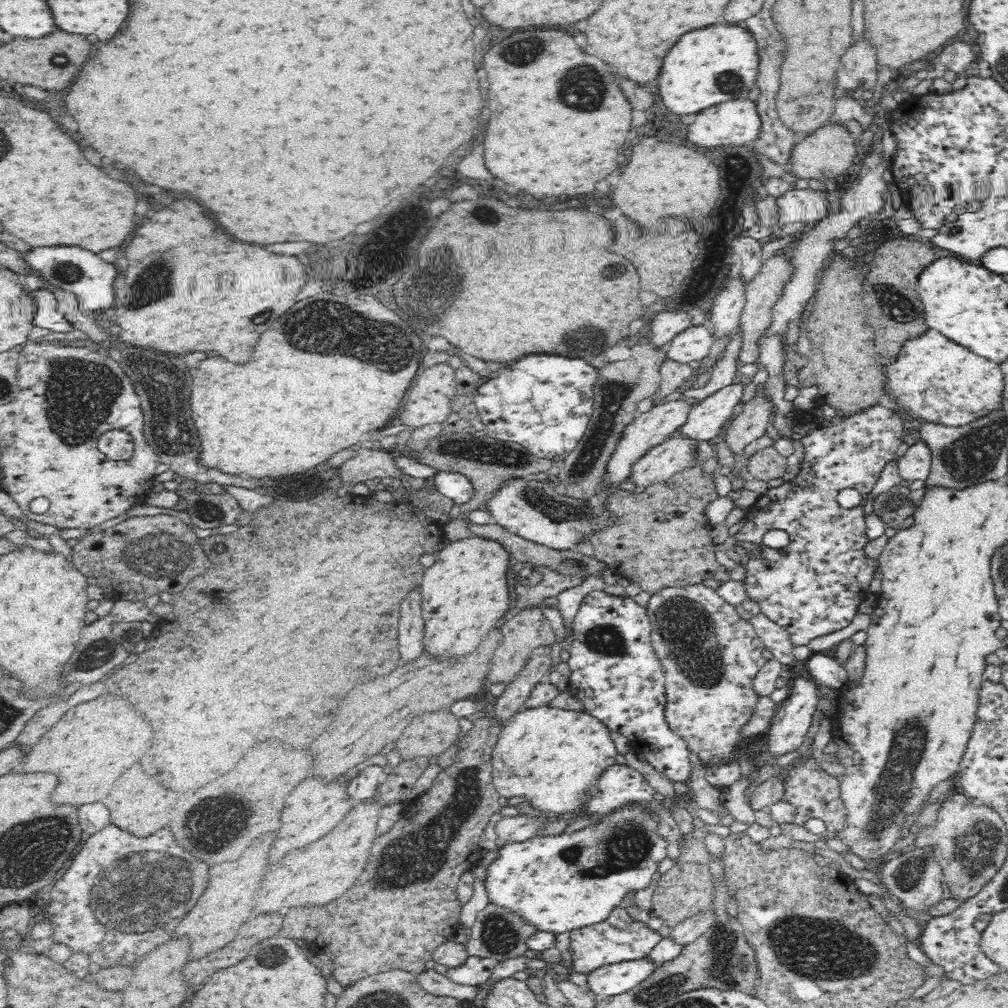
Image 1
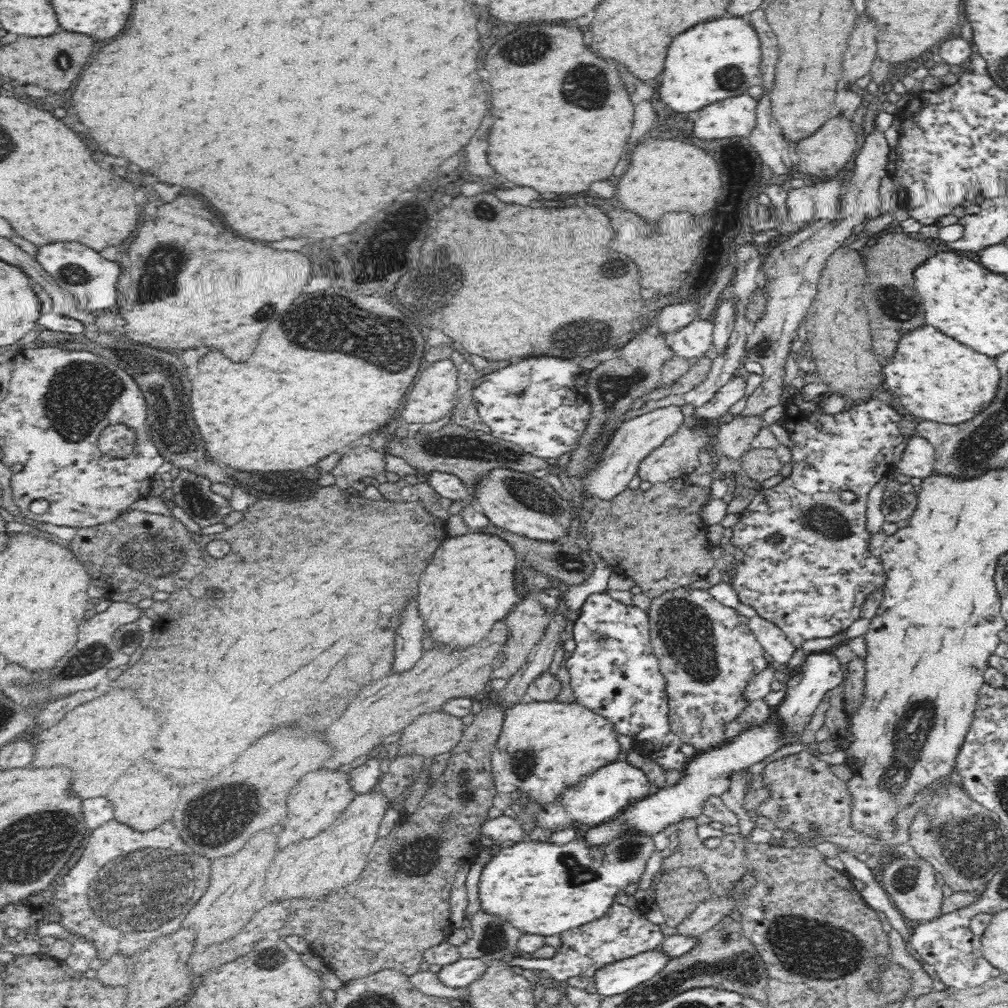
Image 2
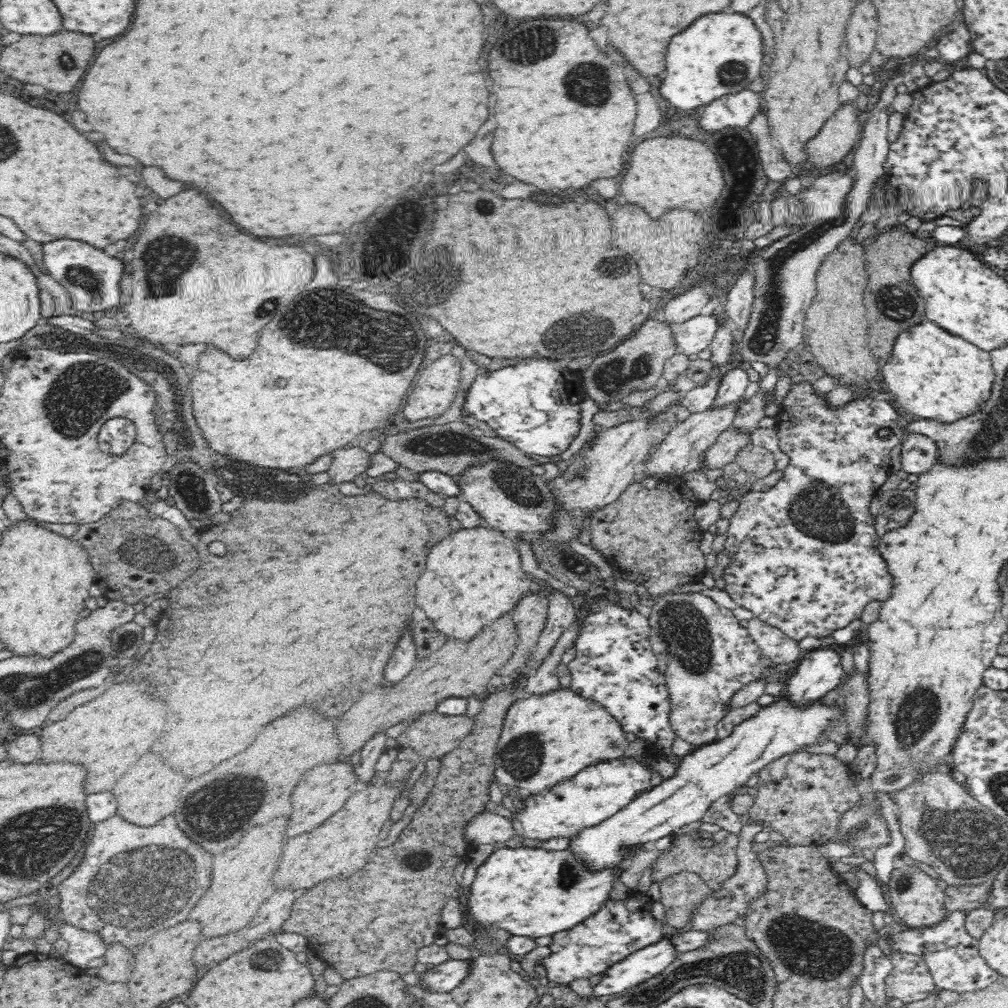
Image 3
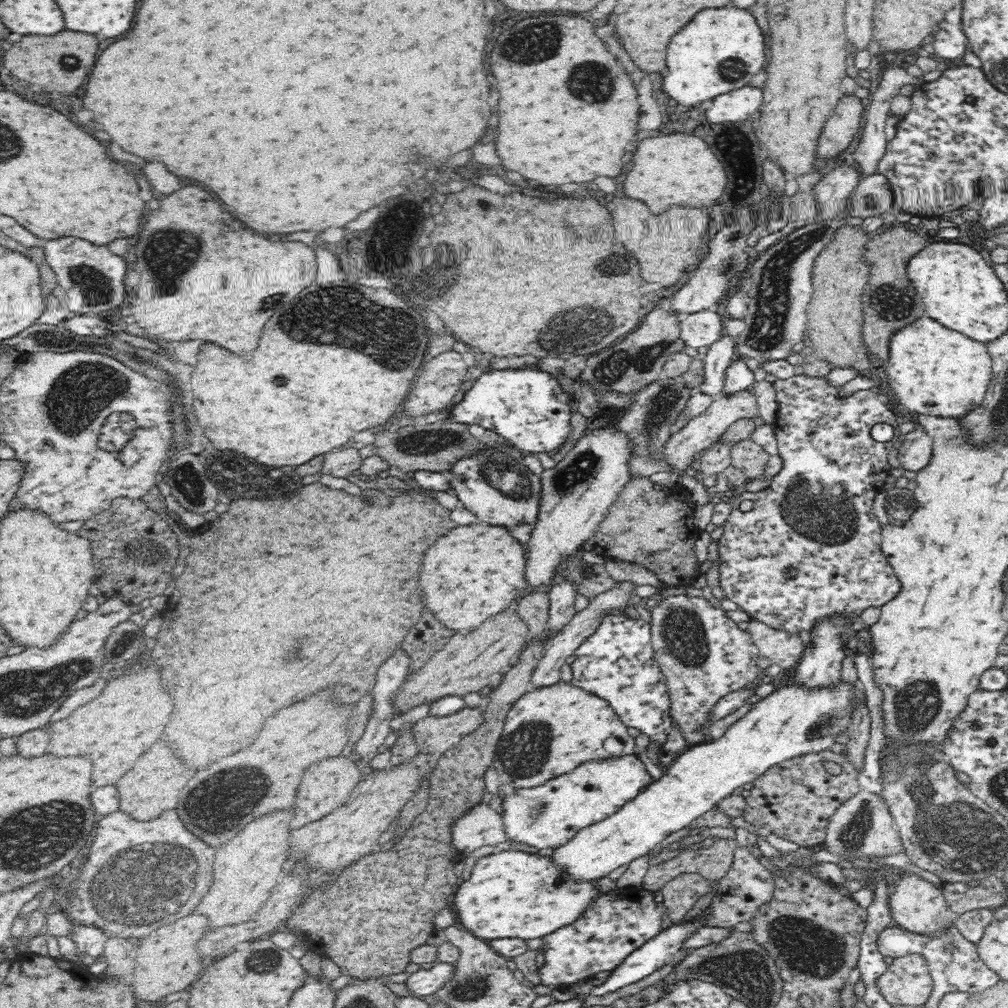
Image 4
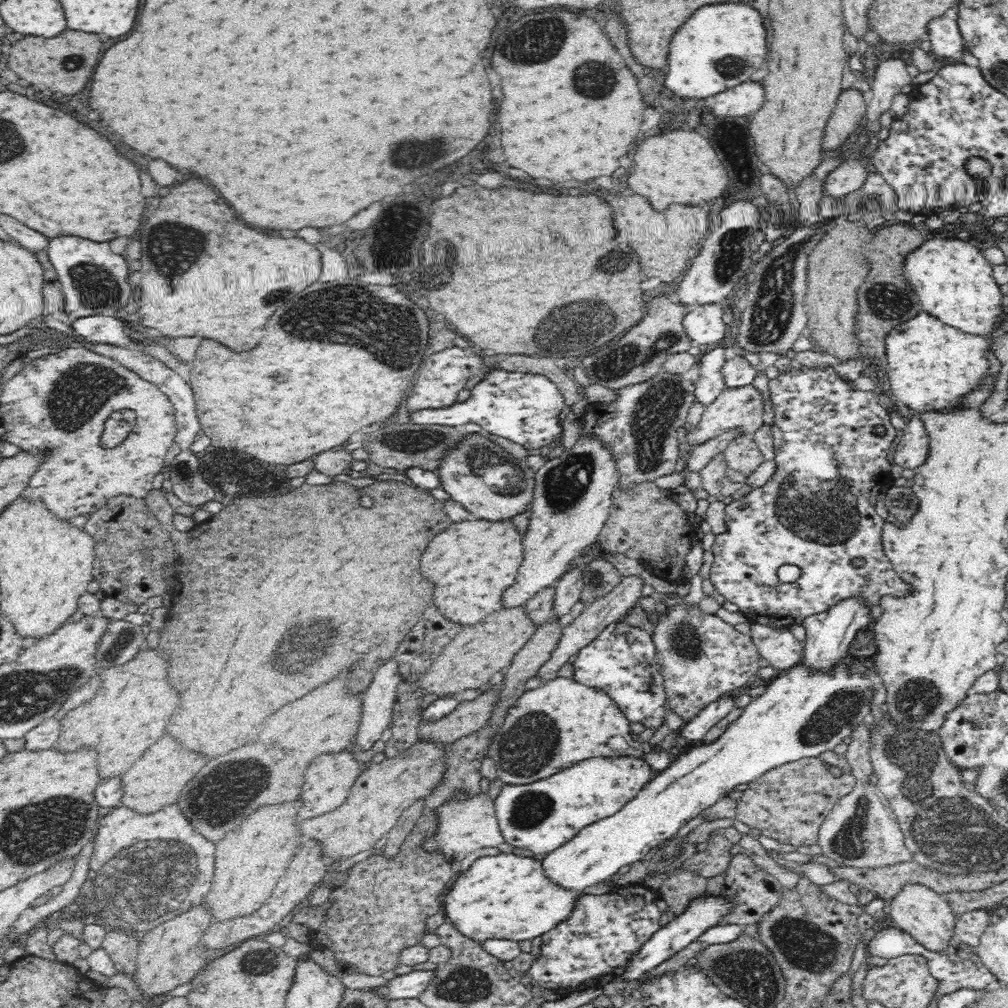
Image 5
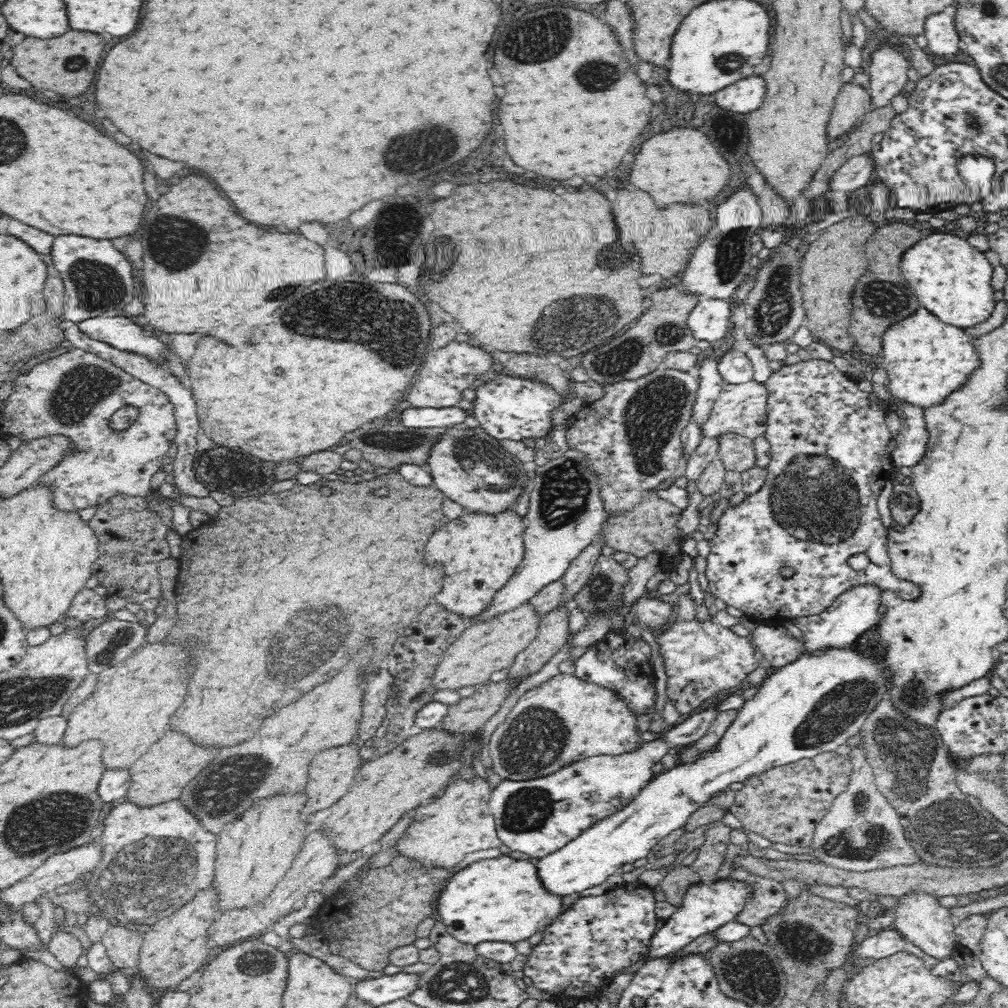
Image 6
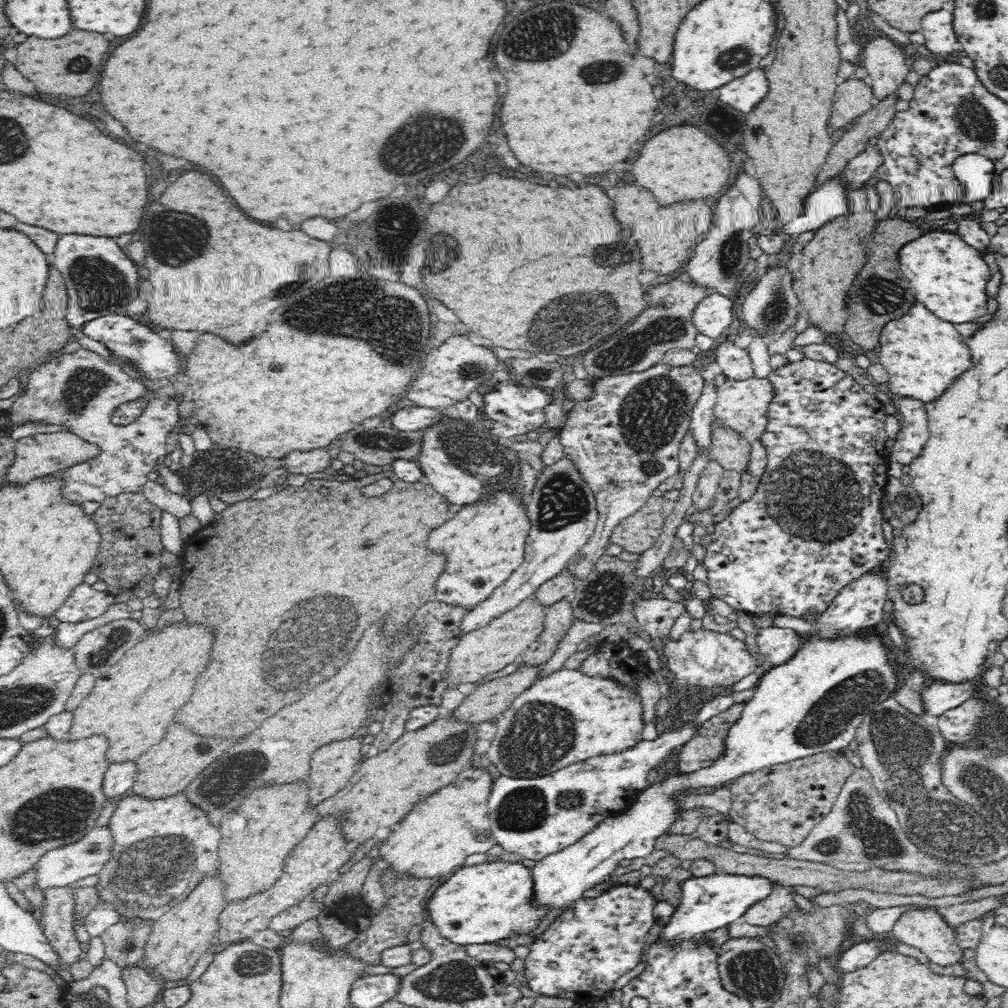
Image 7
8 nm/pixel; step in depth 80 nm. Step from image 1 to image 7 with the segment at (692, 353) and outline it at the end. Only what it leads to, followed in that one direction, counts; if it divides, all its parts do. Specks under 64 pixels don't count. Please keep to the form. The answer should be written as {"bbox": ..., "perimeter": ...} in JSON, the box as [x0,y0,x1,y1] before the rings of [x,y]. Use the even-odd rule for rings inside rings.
{"bbox":[692,294,733,338],"perimeter":[[[708,294],[703,298],[692,313],[692,324],[698,334],[708,338],[720,338],[722,332],[732,324],[733,298],[721,294]]]}

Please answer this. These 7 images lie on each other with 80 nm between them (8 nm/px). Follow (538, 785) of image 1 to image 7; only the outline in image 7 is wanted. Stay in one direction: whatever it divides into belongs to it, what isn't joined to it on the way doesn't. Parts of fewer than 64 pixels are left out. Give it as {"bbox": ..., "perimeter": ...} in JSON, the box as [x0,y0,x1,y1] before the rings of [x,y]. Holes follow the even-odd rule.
{"bbox":[485,668,642,778],"perimeter":[[[562,668],[538,678],[497,717],[497,730],[485,752],[501,776],[540,778],[598,755],[622,753],[642,742],[640,696],[617,684]]]}

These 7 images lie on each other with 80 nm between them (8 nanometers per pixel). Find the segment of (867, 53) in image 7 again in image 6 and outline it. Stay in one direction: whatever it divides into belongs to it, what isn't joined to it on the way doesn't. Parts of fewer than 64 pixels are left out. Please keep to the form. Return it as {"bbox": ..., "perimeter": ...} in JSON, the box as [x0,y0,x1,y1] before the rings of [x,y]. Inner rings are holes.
{"bbox":[867,43,909,109],"perimeter":[[[883,43],[880,48],[872,52],[871,64],[867,67],[870,76],[867,87],[870,89],[873,109],[884,108],[884,106],[890,105],[892,98],[904,90],[904,86],[908,82],[909,67],[909,61],[894,48],[886,45],[886,43]]]}

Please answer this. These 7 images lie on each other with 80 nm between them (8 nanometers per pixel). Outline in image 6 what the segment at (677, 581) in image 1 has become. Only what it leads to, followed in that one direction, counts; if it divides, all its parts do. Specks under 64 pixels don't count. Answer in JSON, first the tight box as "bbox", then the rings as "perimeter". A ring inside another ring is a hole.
{"bbox":[601,488,686,574],"perimeter":[[[648,488],[632,506],[609,514],[601,530],[601,541],[612,550],[627,552],[639,559],[656,553],[661,557],[659,570],[670,574],[676,568],[676,556],[682,554],[682,546],[686,542],[686,536],[676,526],[681,514],[682,510],[668,502],[668,498],[660,498],[655,488]]]}

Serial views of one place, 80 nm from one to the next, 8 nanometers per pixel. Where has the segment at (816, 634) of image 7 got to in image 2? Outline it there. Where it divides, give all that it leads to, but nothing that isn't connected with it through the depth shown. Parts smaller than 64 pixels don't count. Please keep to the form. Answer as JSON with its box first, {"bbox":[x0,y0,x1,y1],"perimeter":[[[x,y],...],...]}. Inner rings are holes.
{"bbox":[775,652,844,746],"perimeter":[[[815,652],[809,653],[804,662],[798,667],[798,674],[792,676],[786,686],[786,696],[784,700],[777,705],[775,714],[775,722],[781,730],[781,742],[783,746],[792,746],[792,744],[800,744],[804,729],[810,720],[812,714],[816,710],[820,701],[824,698],[826,693],[836,686],[842,686],[844,682],[844,672],[841,670],[842,664],[838,661],[838,657],[834,654]]]}

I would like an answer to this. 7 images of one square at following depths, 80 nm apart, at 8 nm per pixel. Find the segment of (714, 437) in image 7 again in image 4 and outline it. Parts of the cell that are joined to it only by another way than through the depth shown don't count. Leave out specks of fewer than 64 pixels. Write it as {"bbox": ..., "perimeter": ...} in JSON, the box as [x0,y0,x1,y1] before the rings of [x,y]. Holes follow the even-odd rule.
{"bbox":[730,439,771,480],"perimeter":[[[749,439],[739,441],[734,444],[730,453],[732,453],[732,466],[744,472],[748,480],[760,478],[766,474],[766,466],[771,456],[754,441]]]}

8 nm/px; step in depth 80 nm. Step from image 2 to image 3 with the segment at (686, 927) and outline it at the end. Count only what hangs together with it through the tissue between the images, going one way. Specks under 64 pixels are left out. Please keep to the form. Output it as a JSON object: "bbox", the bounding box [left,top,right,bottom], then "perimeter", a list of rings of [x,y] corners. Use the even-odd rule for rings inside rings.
{"bbox":[690,821,766,932],"perimeter":[[[751,821],[744,824],[740,835],[738,836],[738,847],[736,849],[737,862],[739,864],[738,873],[734,874],[730,880],[726,880],[718,891],[712,891],[702,903],[694,910],[690,919],[690,930],[700,930],[709,932],[717,926],[732,923],[738,916],[743,916],[746,907],[750,906],[750,902],[755,898],[760,898],[766,890],[766,880],[764,869],[758,863],[757,855],[752,850],[752,842],[755,840],[756,834],[764,830],[765,825],[758,825]]]}

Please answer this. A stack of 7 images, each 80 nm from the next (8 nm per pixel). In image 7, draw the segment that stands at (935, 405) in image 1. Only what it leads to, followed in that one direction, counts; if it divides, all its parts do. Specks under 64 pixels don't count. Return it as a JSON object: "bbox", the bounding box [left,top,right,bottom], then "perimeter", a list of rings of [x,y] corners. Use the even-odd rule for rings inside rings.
{"bbox":[880,302,972,404],"perimeter":[[[916,302],[900,320],[888,322],[880,336],[880,363],[890,376],[890,393],[902,398],[913,398],[925,404],[934,402],[960,378],[960,374],[972,369],[972,362],[970,348],[956,326],[942,322],[921,302]]]}

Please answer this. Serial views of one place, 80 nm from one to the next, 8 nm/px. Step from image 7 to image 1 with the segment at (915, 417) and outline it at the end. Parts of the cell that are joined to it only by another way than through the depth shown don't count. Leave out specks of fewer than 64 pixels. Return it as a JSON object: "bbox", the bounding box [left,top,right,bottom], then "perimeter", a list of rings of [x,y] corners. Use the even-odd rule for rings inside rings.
{"bbox":[898,440,931,482],"perimeter":[[[921,440],[910,446],[898,460],[900,476],[908,482],[926,480],[931,467],[931,453],[928,445]]]}

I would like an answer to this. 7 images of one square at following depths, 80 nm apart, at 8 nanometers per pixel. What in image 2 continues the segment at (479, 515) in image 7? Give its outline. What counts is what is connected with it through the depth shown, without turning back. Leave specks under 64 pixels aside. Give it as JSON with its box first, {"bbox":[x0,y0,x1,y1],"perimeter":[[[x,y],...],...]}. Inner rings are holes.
{"bbox":[418,530,522,651],"perimeter":[[[472,530],[467,534],[446,537],[432,556],[432,562],[426,566],[420,586],[418,586],[418,604],[422,618],[428,626],[428,636],[437,649],[451,651],[470,649],[489,635],[496,622],[509,615],[514,606],[522,599],[516,594],[514,578],[517,564],[514,549],[501,538],[482,534]]]}

